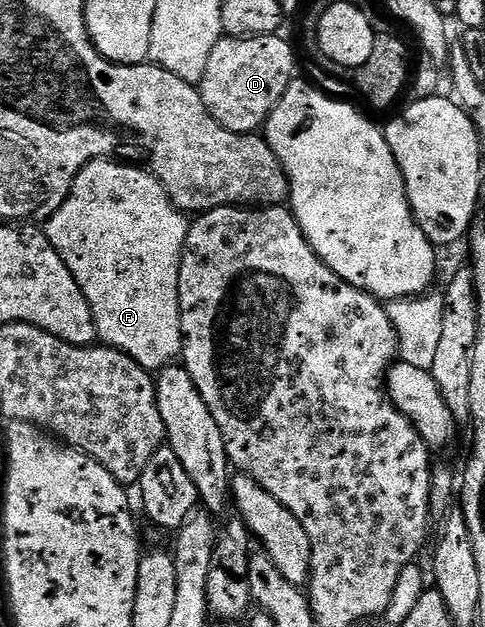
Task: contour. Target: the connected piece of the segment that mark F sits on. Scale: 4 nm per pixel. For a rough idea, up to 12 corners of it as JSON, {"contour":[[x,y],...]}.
{"contour":[[92,160],[46,234],[96,334],[181,354],[190,219],[151,170]]}

